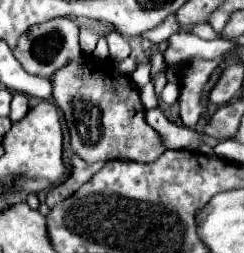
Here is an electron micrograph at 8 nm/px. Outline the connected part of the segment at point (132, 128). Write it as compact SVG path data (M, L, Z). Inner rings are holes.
M83 56L81 64L69 64L53 74L53 98L65 114L71 148L87 164L107 160L131 160L149 164L157 160L167 146L161 136L145 122L145 108L139 92L129 78L123 78L113 64L97 62L93 56Z

